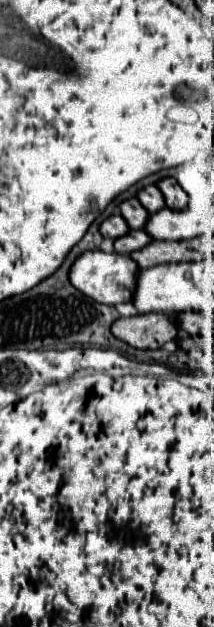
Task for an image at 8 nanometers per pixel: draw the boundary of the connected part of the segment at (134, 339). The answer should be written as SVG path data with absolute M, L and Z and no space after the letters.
M150 312L130 318L118 318L112 324L112 334L134 348L154 350L160 348L164 342L174 340L178 328L172 316Z

